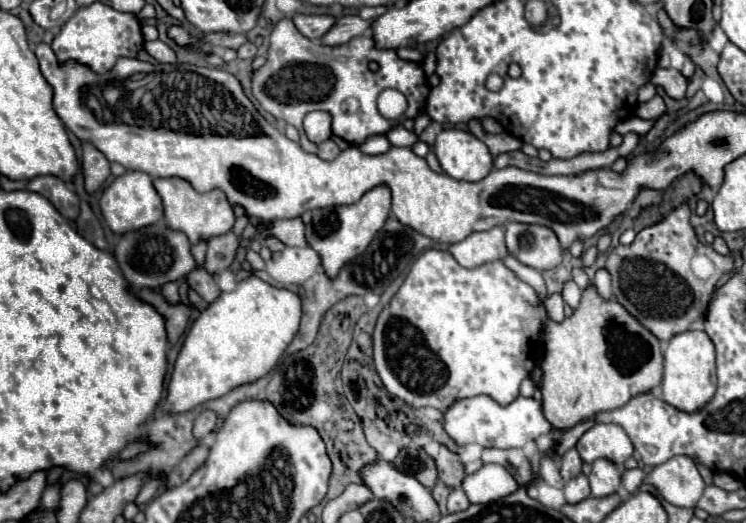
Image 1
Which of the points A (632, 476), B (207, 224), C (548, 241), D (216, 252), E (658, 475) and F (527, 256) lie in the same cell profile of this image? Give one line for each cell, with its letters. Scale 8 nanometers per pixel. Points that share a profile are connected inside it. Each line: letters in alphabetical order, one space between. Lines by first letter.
A
B
C F
D
E

